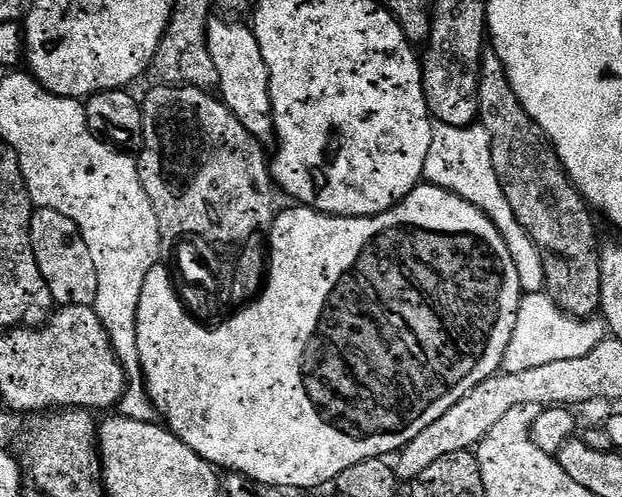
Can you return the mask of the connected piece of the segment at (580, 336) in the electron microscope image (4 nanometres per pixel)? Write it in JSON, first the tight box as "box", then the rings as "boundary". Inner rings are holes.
{"box":[501,293,604,375],"boundary":[[[545,293],[523,294],[522,303],[518,306],[516,325],[512,329],[512,341],[508,341],[501,370],[507,375],[524,373],[524,369],[536,369],[536,365],[584,357],[584,353],[592,353],[592,349],[596,349],[603,338],[604,327],[597,318],[573,318],[559,311],[558,306]]]}

